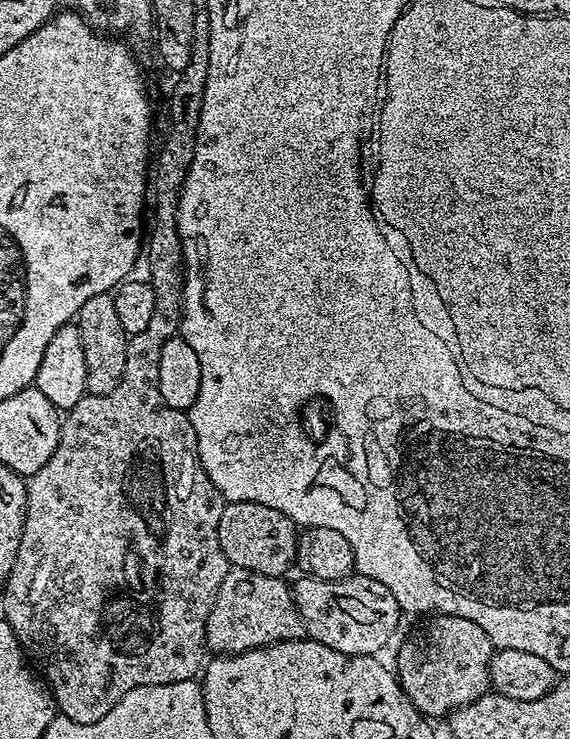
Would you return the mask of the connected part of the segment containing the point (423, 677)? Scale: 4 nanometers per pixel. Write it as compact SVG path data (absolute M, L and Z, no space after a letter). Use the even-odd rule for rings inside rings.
M436 614L425 620L428 621L414 629L397 650L394 675L425 718L447 718L456 709L488 695L494 645L486 630L470 622L470 618Z

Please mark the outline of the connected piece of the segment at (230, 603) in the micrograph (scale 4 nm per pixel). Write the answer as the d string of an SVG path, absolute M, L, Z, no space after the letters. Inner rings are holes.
M229 567L226 578L218 590L218 598L210 610L208 619L208 648L216 654L235 654L249 652L255 648L264 648L267 644L303 640L308 635L306 626L300 617L296 598L292 594L289 581L279 576L254 574L254 570L242 570Z

